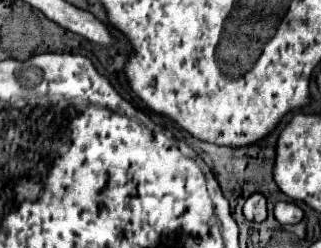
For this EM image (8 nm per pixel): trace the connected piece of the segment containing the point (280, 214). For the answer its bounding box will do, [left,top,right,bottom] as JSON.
[273,201,303,223]

